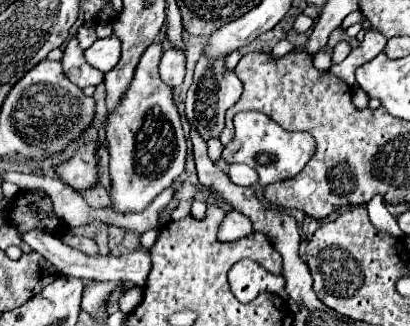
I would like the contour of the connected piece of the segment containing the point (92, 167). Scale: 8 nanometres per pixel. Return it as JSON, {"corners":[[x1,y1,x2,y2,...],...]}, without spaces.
{"corners":[[88,143,78,147,78,151,68,161,56,165,54,171,66,187,74,191,84,191,94,187,100,179,98,161,100,161,98,147,94,143]]}

